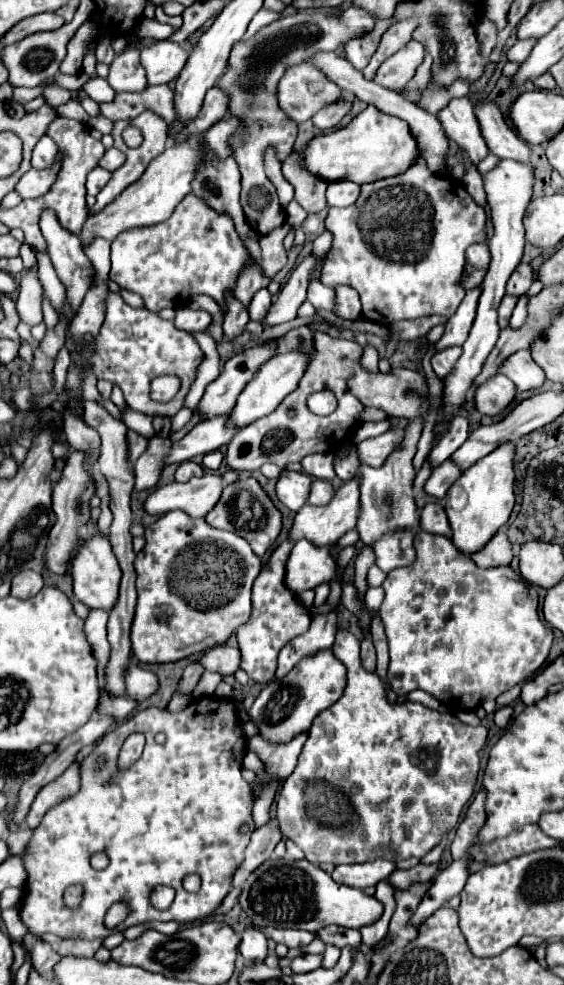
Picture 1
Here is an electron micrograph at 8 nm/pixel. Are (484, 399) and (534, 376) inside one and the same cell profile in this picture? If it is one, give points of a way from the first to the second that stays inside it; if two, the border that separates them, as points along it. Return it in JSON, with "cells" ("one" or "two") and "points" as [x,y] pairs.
{"cells":"two","points":[[498,373],[502,373],[503,375],[505,375],[505,377],[508,377],[515,384],[515,387],[517,388],[519,394]]}

